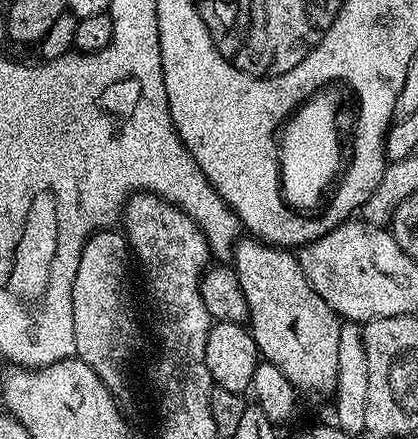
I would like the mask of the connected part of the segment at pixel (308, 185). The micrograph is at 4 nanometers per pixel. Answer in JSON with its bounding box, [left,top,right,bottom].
[284,78,364,212]

